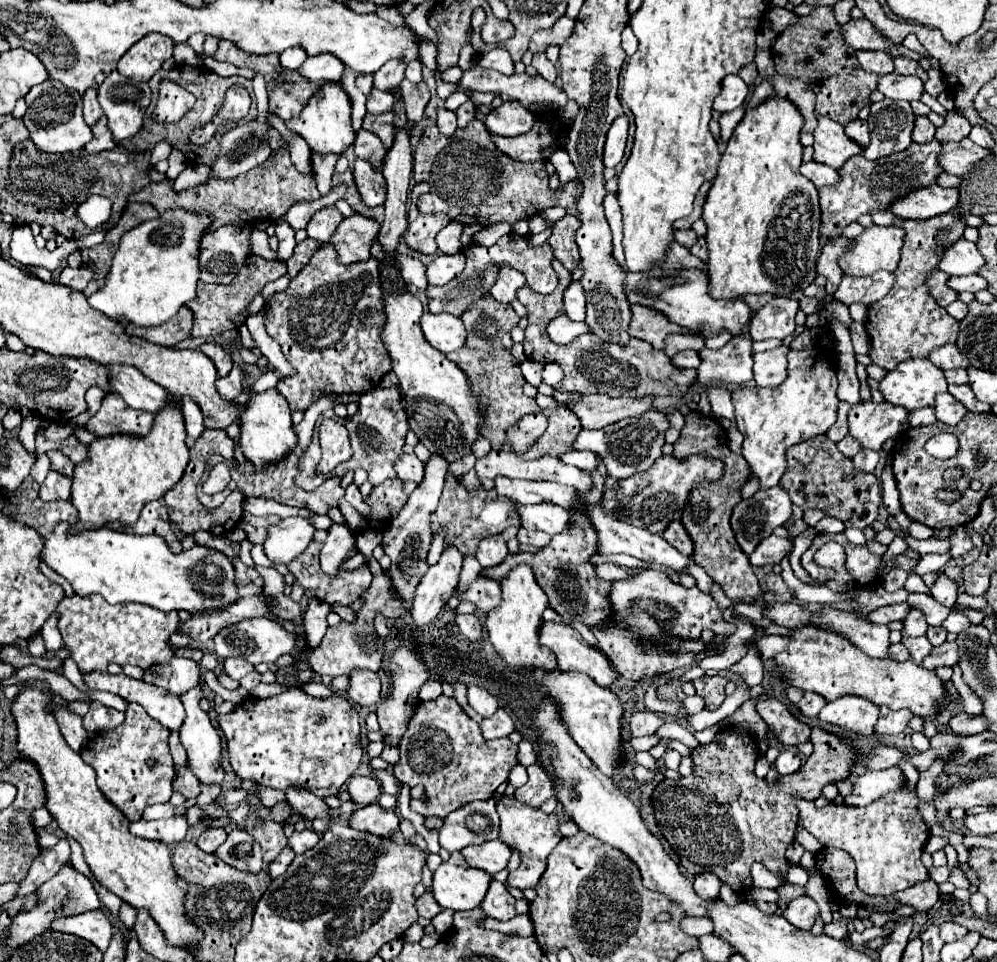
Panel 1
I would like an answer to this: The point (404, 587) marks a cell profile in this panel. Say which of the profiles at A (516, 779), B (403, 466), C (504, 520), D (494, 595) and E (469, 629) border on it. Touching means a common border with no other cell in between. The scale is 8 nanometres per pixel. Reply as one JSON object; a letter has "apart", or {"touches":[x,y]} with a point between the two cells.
{"A":"apart","B":{"touches":[424,473]},"C":{"touches":[437,504]},"D":"apart","E":"apart"}

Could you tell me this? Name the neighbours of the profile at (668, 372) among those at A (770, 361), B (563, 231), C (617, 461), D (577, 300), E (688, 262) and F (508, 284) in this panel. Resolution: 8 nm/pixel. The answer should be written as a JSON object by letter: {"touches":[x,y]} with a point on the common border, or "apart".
{"A":"apart","B":{"touches":[563,265]},"C":{"touches":[660,409]},"D":{"touches":[562,297]},"E":"apart","F":{"touches":[518,289]}}

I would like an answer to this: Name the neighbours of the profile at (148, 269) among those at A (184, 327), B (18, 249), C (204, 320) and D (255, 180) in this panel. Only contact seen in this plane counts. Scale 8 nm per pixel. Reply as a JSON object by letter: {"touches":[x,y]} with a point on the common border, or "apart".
{"A":{"touches":[158,324]},"B":"apart","C":{"touches":[195,293]},"D":{"touches":[196,211]}}

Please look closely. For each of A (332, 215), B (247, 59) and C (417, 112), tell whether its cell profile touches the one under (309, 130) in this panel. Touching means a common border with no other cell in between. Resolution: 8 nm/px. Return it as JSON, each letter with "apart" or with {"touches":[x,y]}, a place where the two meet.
{"A":"apart","B":{"touches":[306,104]},"C":"apart"}

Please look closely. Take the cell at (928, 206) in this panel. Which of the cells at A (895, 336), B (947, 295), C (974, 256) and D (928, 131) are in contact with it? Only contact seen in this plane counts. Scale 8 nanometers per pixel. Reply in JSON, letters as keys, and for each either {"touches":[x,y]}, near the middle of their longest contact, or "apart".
{"A":{"touches":[924,218]},"B":"apart","C":"apart","D":"apart"}

